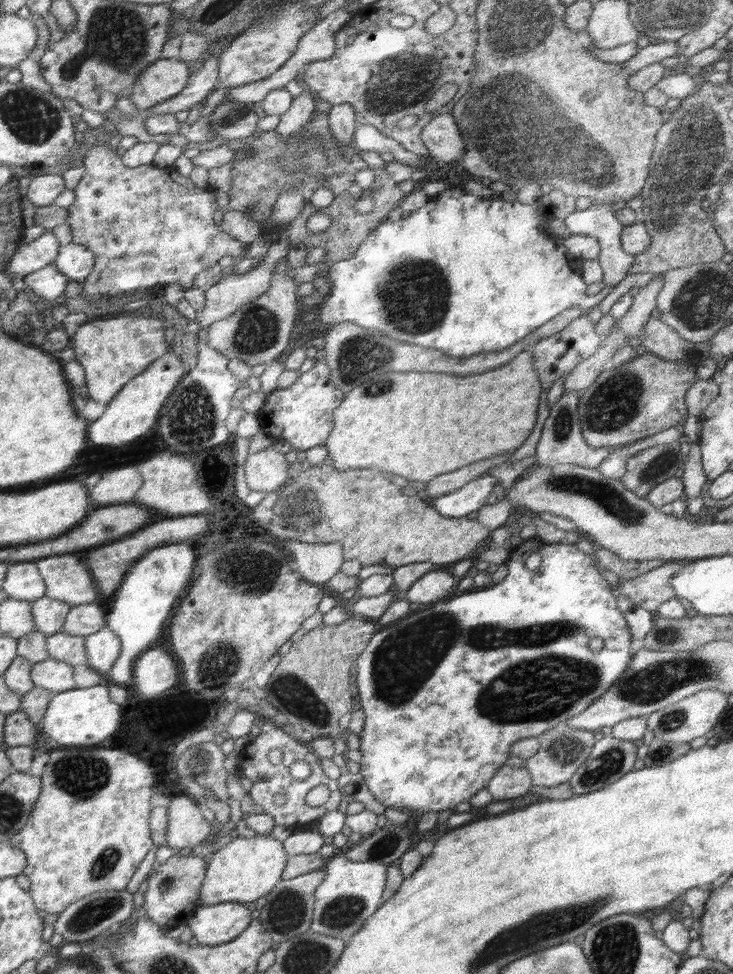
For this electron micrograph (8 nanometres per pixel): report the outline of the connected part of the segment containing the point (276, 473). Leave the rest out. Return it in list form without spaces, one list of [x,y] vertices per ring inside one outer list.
[[[272,445],[248,454],[244,468],[245,482],[251,491],[267,494],[280,490],[288,482],[288,462]]]

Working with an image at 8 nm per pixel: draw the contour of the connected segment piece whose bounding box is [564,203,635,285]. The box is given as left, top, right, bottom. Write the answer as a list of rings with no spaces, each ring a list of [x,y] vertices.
[[[592,203],[586,210],[574,211],[564,219],[566,228],[574,234],[584,234],[595,236],[600,245],[600,252],[596,258],[603,272],[603,282],[607,284],[618,285],[629,274],[630,267],[635,262],[635,256],[627,253],[621,245],[621,232],[624,225],[616,217],[616,211],[612,209],[611,204]]]

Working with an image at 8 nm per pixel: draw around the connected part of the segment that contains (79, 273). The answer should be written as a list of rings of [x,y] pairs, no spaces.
[[[71,242],[59,248],[58,256],[52,264],[72,282],[84,284],[92,271],[92,264],[96,264],[96,254],[83,244]]]

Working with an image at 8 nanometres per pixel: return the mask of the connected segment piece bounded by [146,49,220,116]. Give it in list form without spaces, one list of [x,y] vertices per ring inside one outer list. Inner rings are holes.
[[[219,49],[211,52],[206,60],[202,61],[202,68],[196,73],[190,75],[190,84],[178,95],[172,96],[168,100],[155,104],[147,109],[147,114],[173,114],[181,110],[189,110],[193,106],[206,98],[210,93],[214,92],[216,80],[219,77]]]

